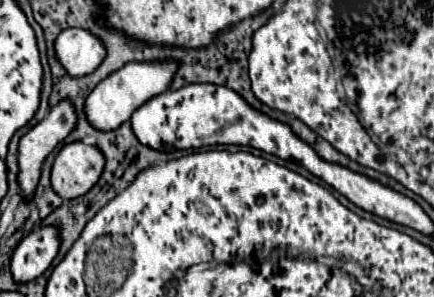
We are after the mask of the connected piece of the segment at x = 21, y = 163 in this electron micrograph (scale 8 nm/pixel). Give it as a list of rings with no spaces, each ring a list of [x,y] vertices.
[[[62,101],[62,103],[58,103],[58,107],[52,107],[50,113],[20,139],[20,143],[18,143],[18,177],[16,177],[16,181],[18,181],[18,187],[20,187],[22,199],[30,201],[34,197],[34,191],[36,191],[38,179],[40,179],[40,171],[42,171],[42,165],[44,165],[48,153],[52,153],[52,149],[68,137],[68,133],[74,129],[74,123],[76,123],[74,107],[70,107],[70,103],[66,103],[66,101]]]

